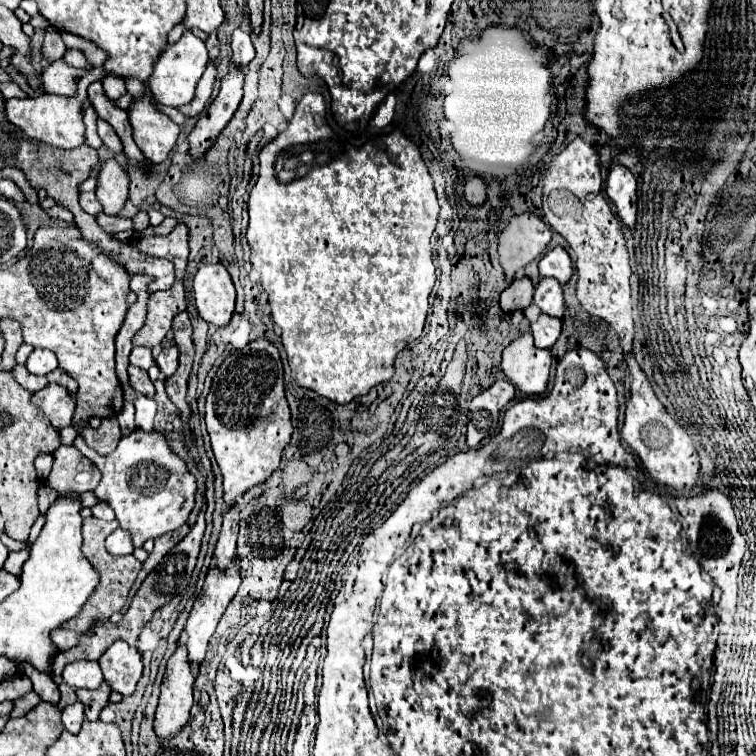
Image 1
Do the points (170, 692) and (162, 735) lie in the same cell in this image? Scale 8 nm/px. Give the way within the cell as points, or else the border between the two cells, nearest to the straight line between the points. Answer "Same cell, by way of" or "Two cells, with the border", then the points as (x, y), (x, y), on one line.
Same cell, by way of (168, 713)

